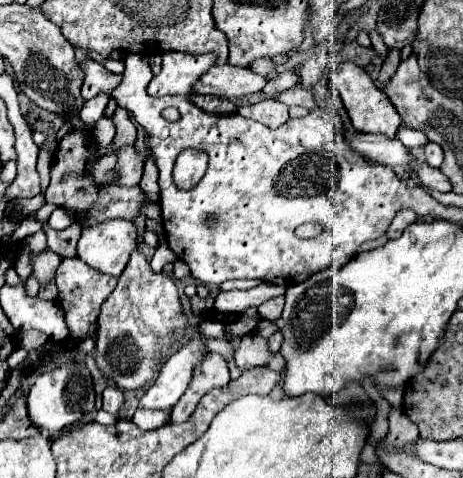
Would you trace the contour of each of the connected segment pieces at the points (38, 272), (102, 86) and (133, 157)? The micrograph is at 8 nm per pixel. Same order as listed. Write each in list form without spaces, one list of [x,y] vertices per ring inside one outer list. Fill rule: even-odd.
[[[22,243],[20,253],[28,253],[28,255],[32,257],[32,265],[34,265],[34,273],[32,273],[32,275],[40,281],[42,287],[44,287],[48,281],[54,279],[54,273],[56,273],[56,269],[58,269],[60,261],[62,261],[60,255],[56,255],[56,253],[48,251],[48,249],[46,249],[42,255],[32,255],[26,243]]]
[[[86,59],[80,63],[82,71],[84,71],[84,85],[82,85],[82,97],[84,99],[92,99],[94,95],[98,95],[100,91],[104,93],[112,93],[112,89],[120,83],[120,75],[112,75],[104,69],[102,63]]]
[[[124,147],[118,153],[118,165],[116,171],[120,173],[118,181],[112,181],[108,185],[126,185],[126,187],[136,187],[142,179],[142,163],[140,163],[140,153],[134,147]]]

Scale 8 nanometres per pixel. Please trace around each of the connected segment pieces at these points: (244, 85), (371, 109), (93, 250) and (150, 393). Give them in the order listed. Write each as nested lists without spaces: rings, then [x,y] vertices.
[[[214,65],[196,81],[192,93],[212,95],[222,99],[238,99],[262,91],[266,79],[256,75],[250,67],[232,67],[232,65]]]
[[[340,63],[330,79],[330,89],[342,99],[350,121],[354,125],[354,129],[358,129],[360,133],[382,133],[386,137],[396,137],[396,131],[402,123],[396,107],[392,107],[392,101],[384,95],[382,89],[376,87],[376,83],[370,79],[368,71],[356,63]]]
[[[114,219],[82,229],[82,237],[78,241],[78,259],[100,273],[120,277],[134,249],[136,227],[132,221]]]
[[[198,331],[192,333],[192,337],[182,345],[180,351],[176,351],[160,369],[156,381],[152,387],[144,393],[140,399],[140,409],[152,409],[152,411],[170,411],[182,393],[186,391],[192,369],[200,359],[208,353],[202,345],[202,335]]]

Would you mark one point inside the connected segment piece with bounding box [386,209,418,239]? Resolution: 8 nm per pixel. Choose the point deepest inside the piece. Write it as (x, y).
(406, 217)

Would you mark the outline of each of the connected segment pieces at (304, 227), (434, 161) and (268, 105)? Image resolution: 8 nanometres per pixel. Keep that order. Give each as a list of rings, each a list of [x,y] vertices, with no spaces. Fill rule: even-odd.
[[[308,221],[308,223],[298,225],[298,227],[294,229],[294,235],[296,235],[296,237],[300,237],[300,239],[314,239],[314,237],[318,237],[322,231],[324,231],[322,223]]]
[[[428,143],[426,145],[426,163],[430,167],[440,167],[442,165],[442,159],[444,159],[442,147],[438,143]]]
[[[264,99],[256,105],[242,105],[238,107],[238,113],[266,127],[280,127],[288,121],[288,107],[276,99]]]

